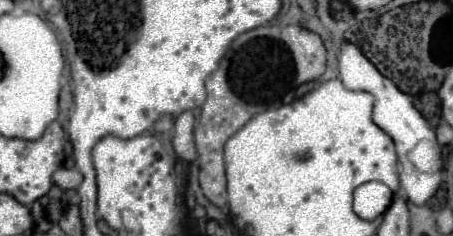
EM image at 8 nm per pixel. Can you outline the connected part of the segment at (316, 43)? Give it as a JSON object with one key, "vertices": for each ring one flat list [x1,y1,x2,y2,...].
{"vertices":[[261,26,239,34,223,56,219,70,207,82,207,100,195,128,195,146,199,162,199,182,205,198,223,208,227,204,223,146,243,124,267,110,289,104,303,82,317,80,325,72,327,50,319,34,303,26]]}

